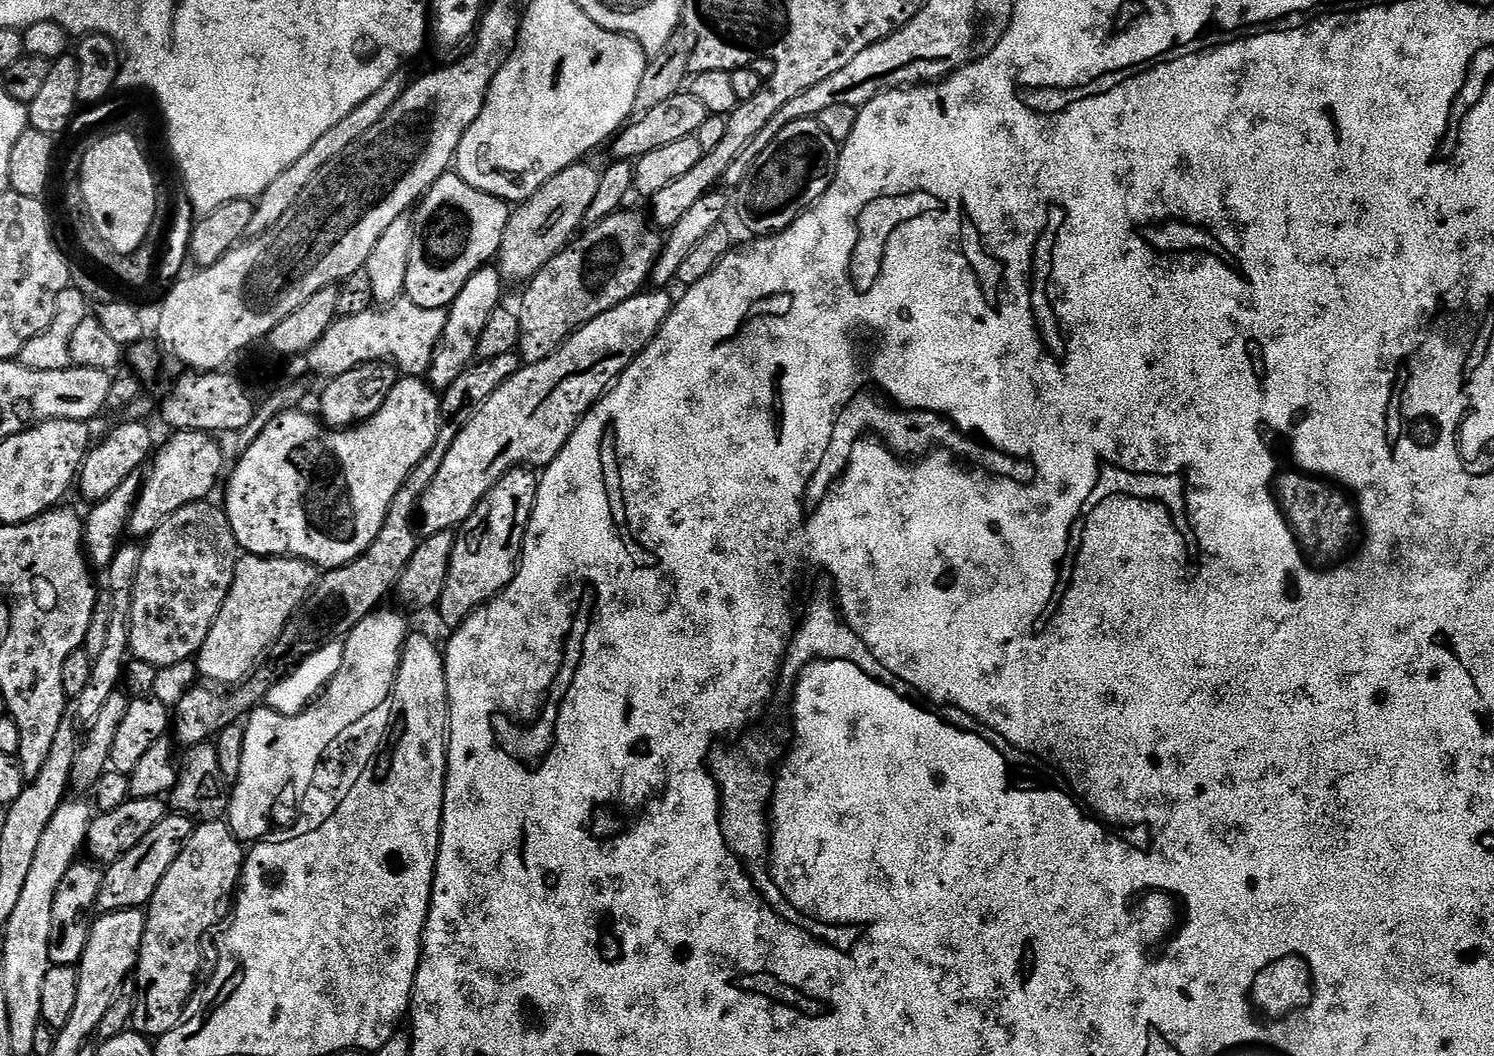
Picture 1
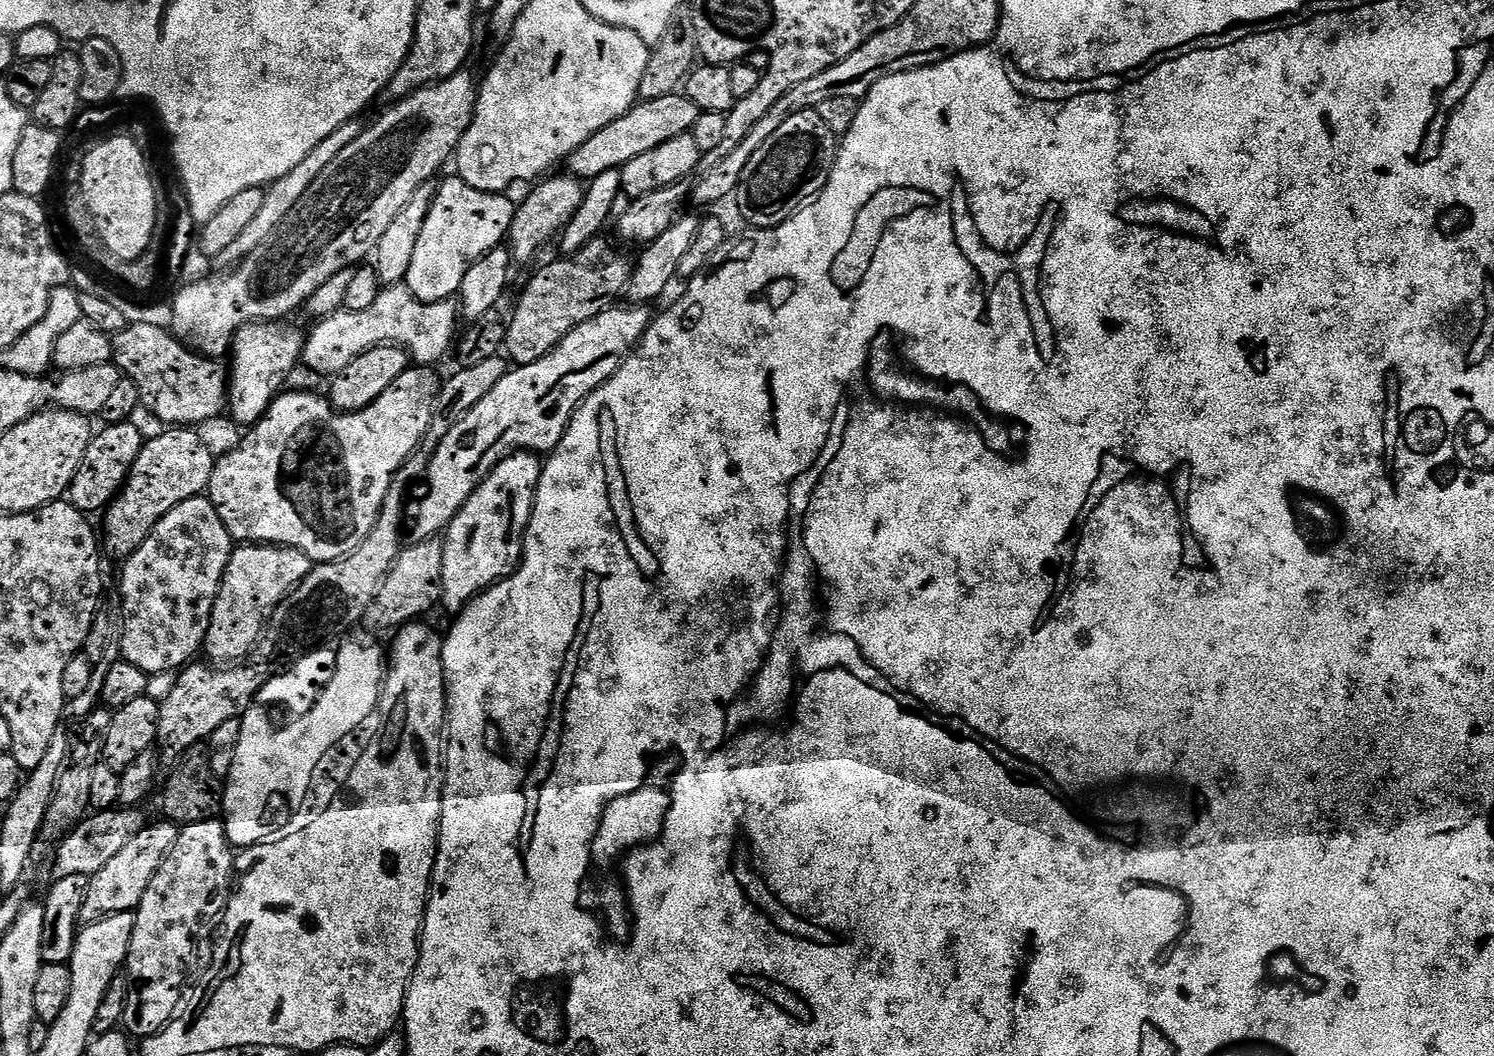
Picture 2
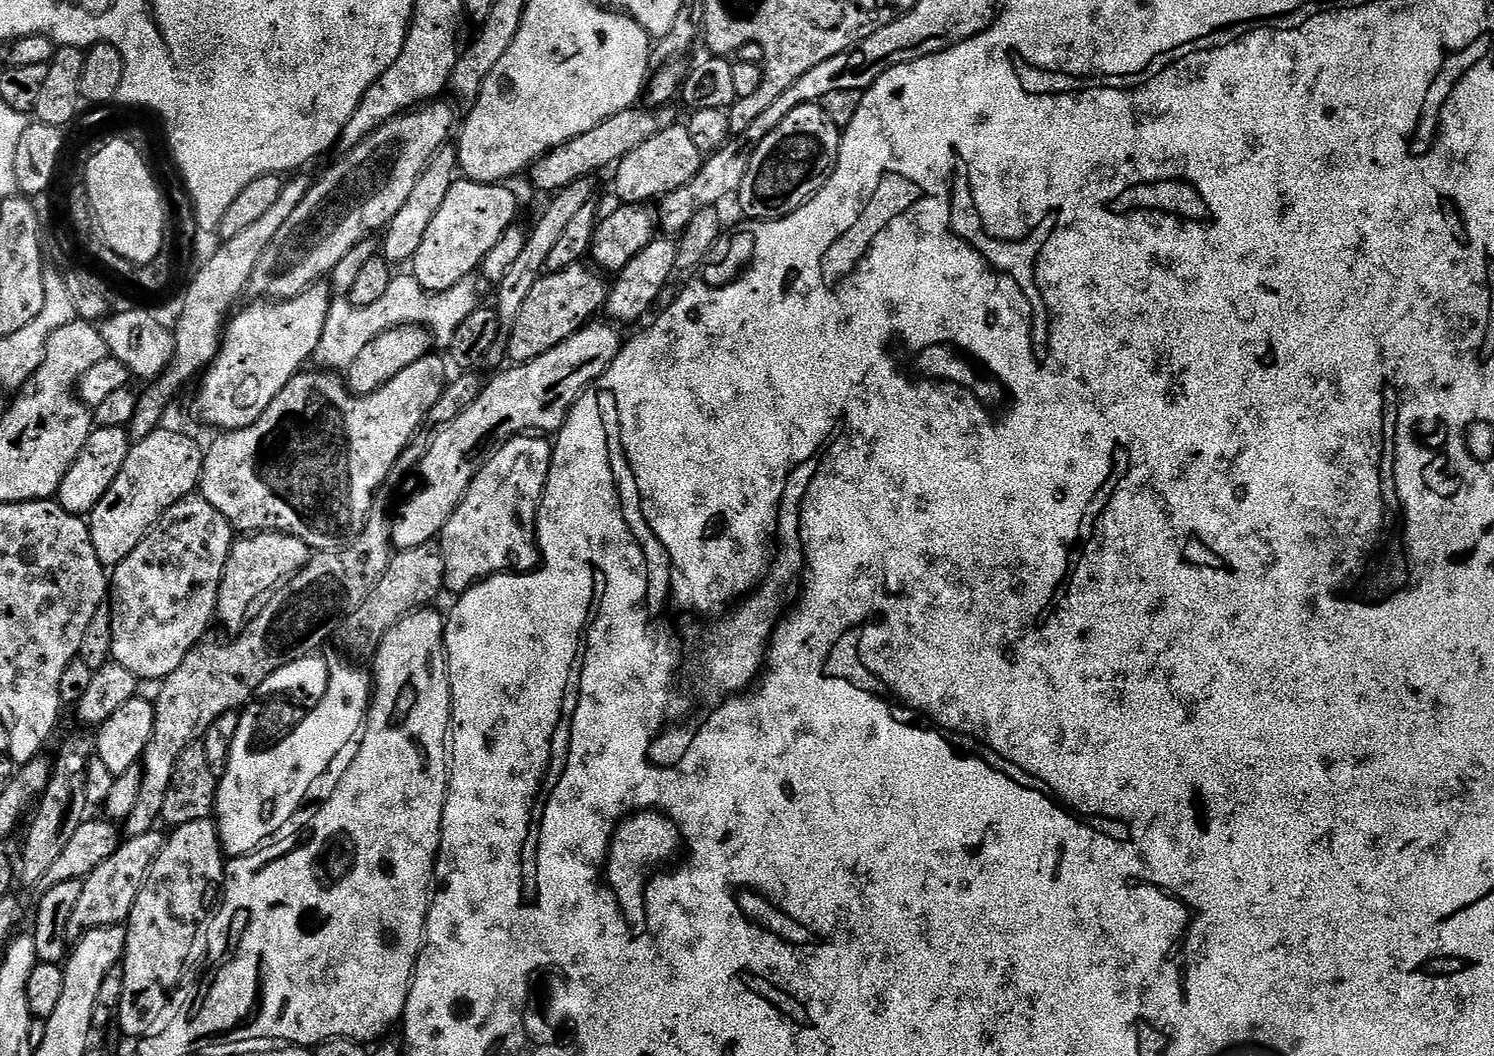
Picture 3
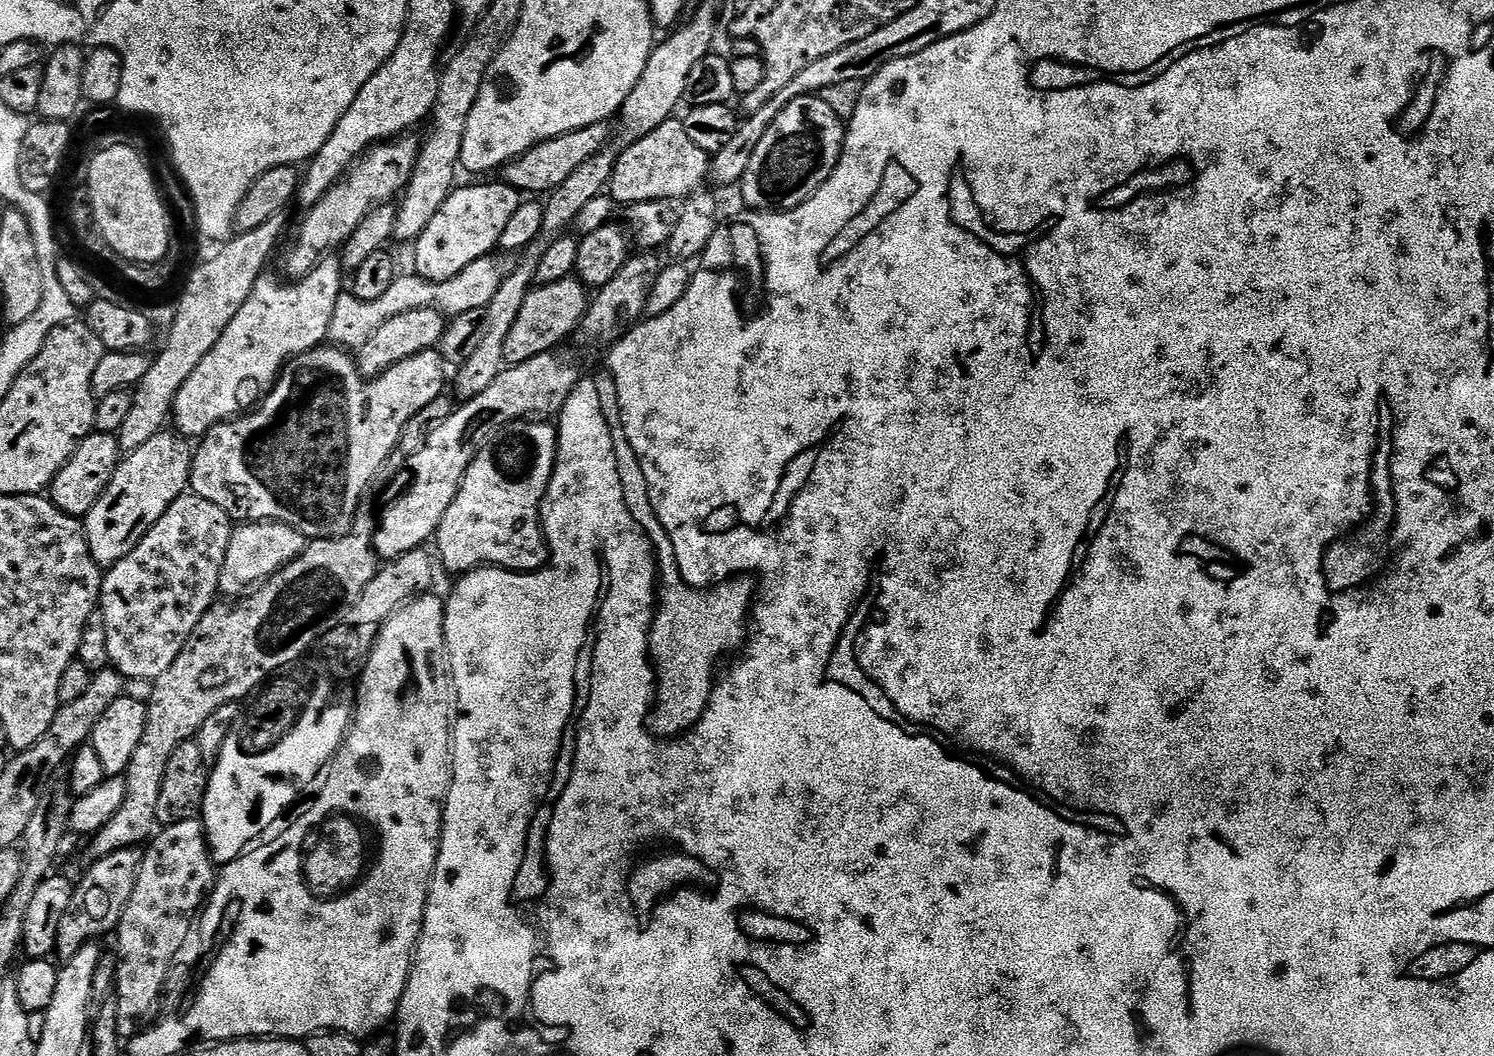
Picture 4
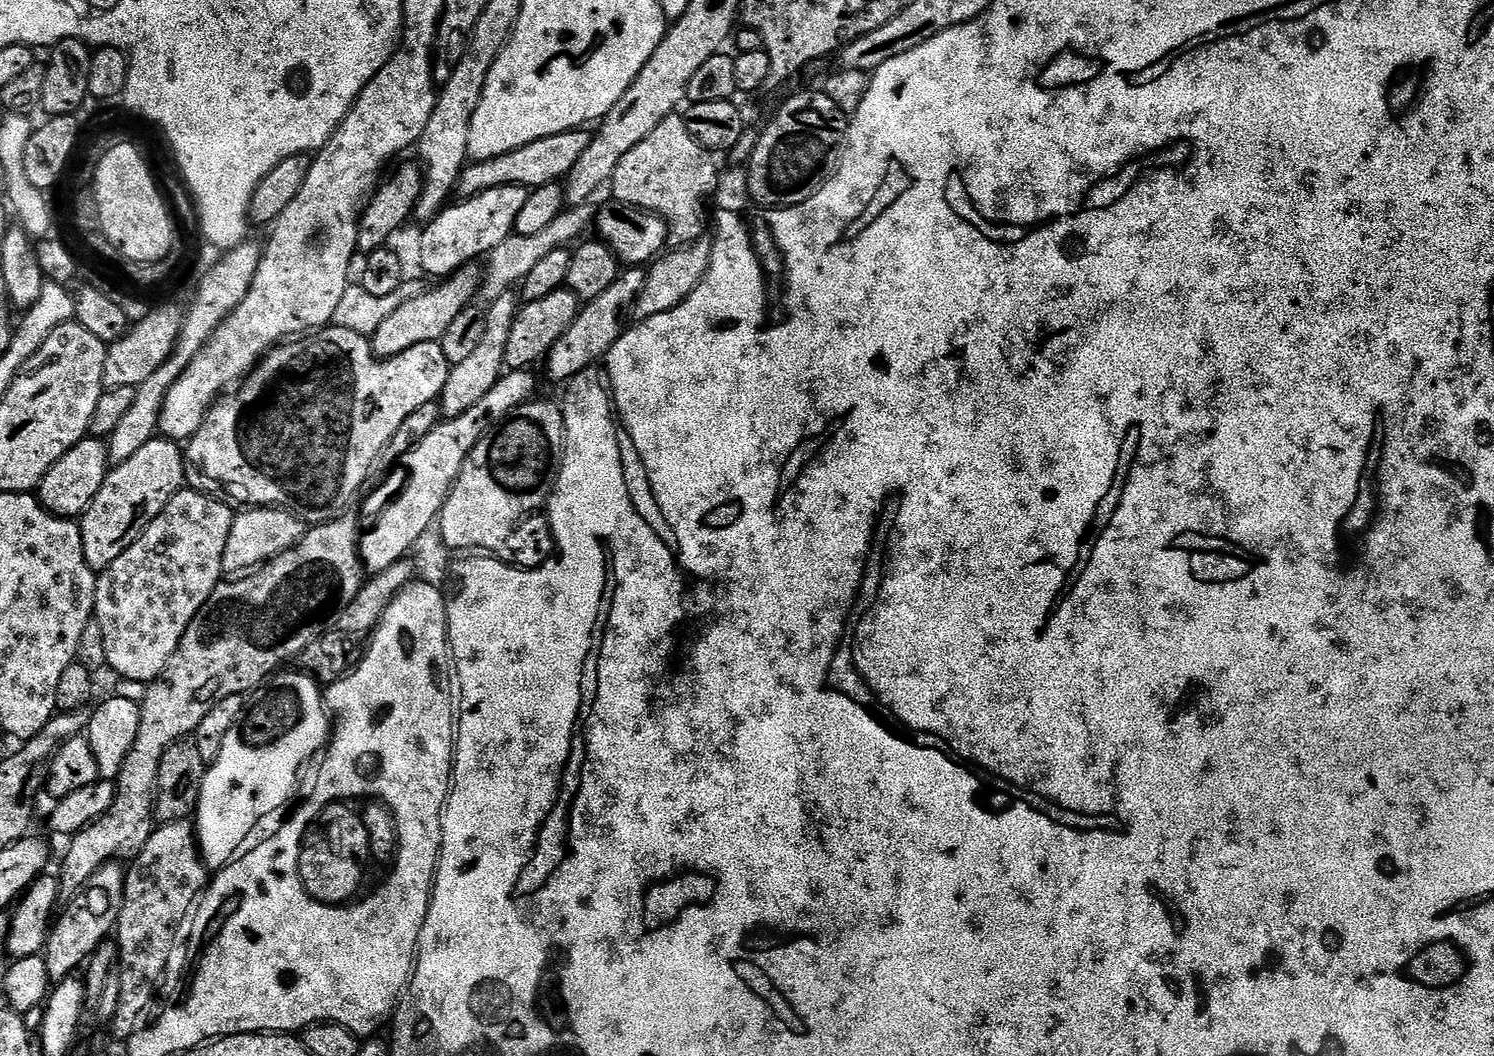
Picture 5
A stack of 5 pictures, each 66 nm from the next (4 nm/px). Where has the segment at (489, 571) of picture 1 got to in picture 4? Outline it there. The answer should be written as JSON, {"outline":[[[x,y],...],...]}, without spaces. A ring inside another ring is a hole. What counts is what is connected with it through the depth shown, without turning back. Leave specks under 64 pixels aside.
{"outline":[[[529,418],[513,424],[503,439],[474,458],[434,537],[435,551],[443,571],[445,568],[448,572],[463,574],[476,572],[485,566],[495,566],[507,568],[509,572],[538,572],[549,563],[550,553],[544,538],[540,506],[544,503],[544,495],[556,465],[557,439],[558,428],[555,423],[544,418]]]}

